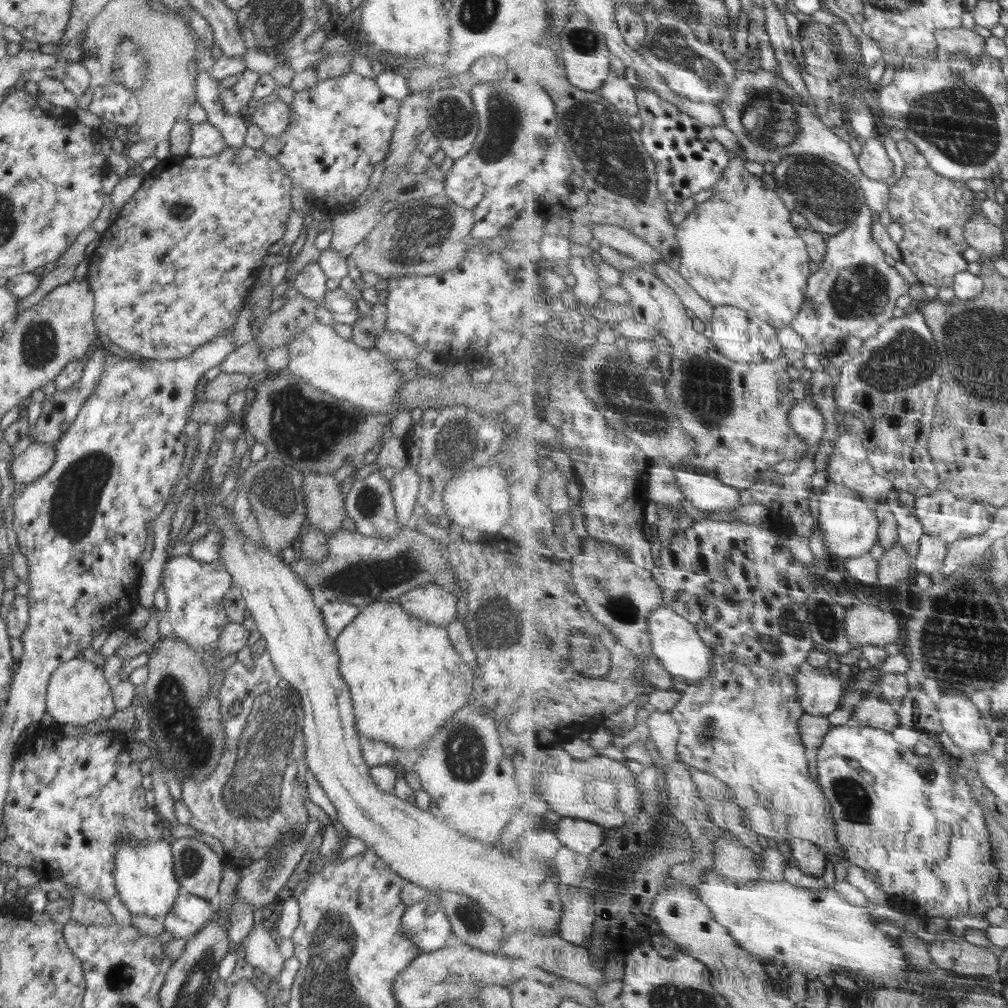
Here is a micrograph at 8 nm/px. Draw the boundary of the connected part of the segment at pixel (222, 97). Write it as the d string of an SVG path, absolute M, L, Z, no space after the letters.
M245 69L232 88L220 89L218 100L224 108L224 112L234 114L234 116L241 115L242 109L246 109L250 100L253 99L254 88L258 83L259 76L256 72Z

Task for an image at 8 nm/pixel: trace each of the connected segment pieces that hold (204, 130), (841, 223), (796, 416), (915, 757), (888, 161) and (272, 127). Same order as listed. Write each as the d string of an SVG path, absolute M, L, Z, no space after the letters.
M207 122L192 125L192 140L187 155L194 158L210 158L227 148L224 138L214 127Z
M814 155L784 157L774 171L777 191L790 209L805 215L814 228L827 236L835 236L852 227L868 206L869 198L856 176L841 164L821 160Z
M811 396L795 404L790 411L791 427L816 450L826 434L827 424L819 404Z
M851 723L842 726L831 726L819 748L817 770L819 772L819 782L833 804L833 815L838 824L838 841L847 852L847 861L850 866L861 866L868 870L878 883L879 888L882 886L890 894L912 892L916 898L922 898L922 902L932 904L934 910L936 910L934 912L936 916L946 916L948 920L959 916L986 916L993 908L1000 906L998 882L1002 880L1002 875L994 863L994 848L992 848L992 842L990 842L990 830L988 830L984 814L985 807L972 798L970 785L968 785L970 780L967 780L956 771L953 760L949 756L936 756L935 754L922 754L920 756L912 748L900 744L894 738L892 732L886 729Z
M882 133L864 142L862 154L859 156L862 170L865 172L864 176L886 181L896 174L894 160L888 156L886 146Z
M280 98L256 108L247 123L258 125L267 137L280 137L286 131L291 110Z

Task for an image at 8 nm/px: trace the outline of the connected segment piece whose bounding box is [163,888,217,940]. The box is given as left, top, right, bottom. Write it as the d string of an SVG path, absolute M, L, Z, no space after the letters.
M186 889L179 890L172 908L164 917L165 930L172 933L175 939L188 940L216 912L217 901L198 898Z

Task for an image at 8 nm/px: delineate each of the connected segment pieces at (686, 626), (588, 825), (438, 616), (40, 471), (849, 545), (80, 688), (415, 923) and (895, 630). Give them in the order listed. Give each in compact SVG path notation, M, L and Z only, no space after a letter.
M664 604L650 614L650 633L652 633L655 654L664 666L674 675L681 676L689 684L705 682L714 666L715 650L698 633L698 628L690 620Z
M564 817L559 823L557 833L565 847L577 850L588 857L604 844L604 828L594 821L583 818Z
M435 583L414 588L396 598L402 610L438 628L446 628L457 619L458 599Z
M33 442L22 454L11 457L9 471L14 482L26 485L46 474L55 459L54 445Z
M831 486L820 497L820 504L818 527L824 532L826 547L838 557L850 559L866 556L878 542L882 542L879 539L881 521L875 507L856 492Z
M76 657L59 664L50 675L46 694L46 714L56 722L84 726L95 720L109 719L114 712L112 682L104 679L103 670L91 661Z
M435 893L407 907L401 918L401 927L421 953L446 947L446 940L452 934L445 906Z
M858 601L847 609L846 631L853 648L863 648L869 644L884 647L896 644L900 638L900 620L889 610Z

